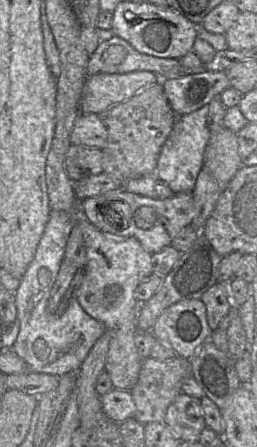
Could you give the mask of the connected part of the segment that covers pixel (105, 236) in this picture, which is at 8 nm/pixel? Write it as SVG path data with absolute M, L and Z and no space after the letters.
M80 217L78 223L86 248L85 276L76 299L83 310L101 322L110 336L105 370L113 388L130 391L136 384L142 358L135 346L136 318L140 304L134 296L138 284L152 271L152 254L133 237L105 233Z

